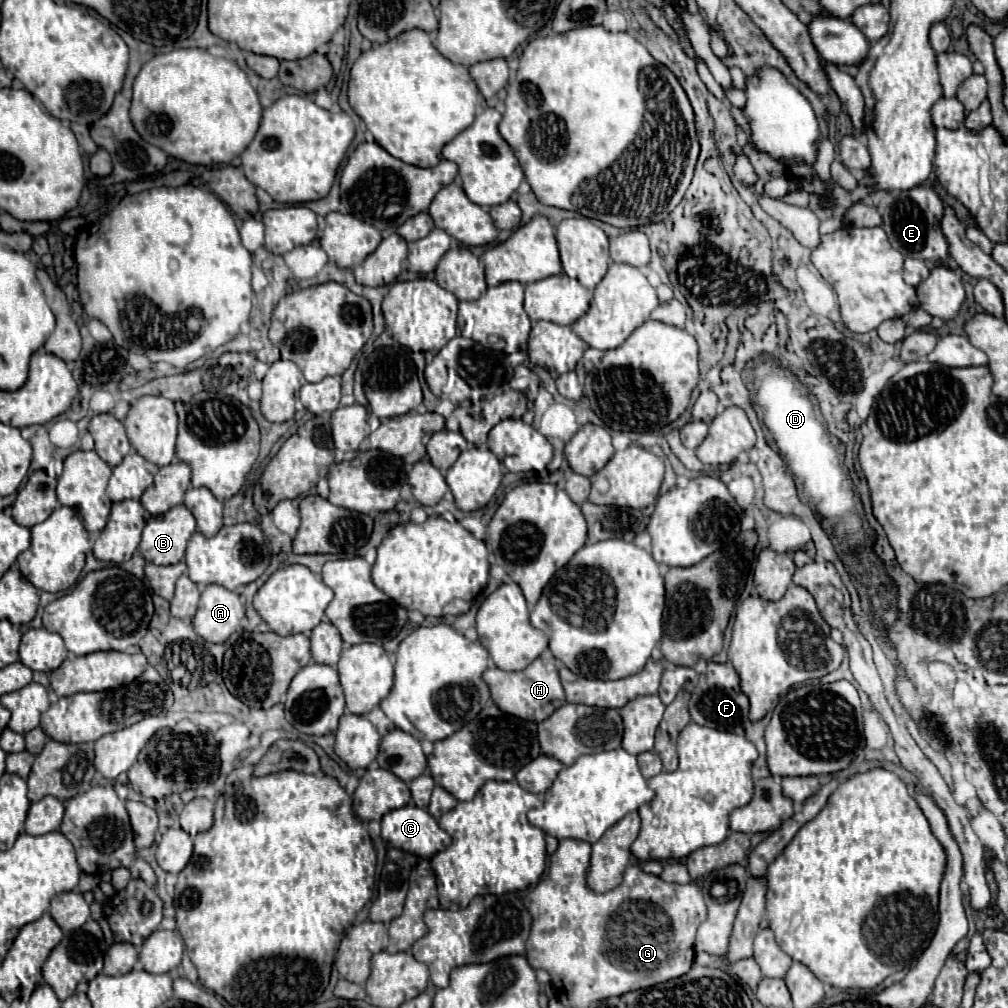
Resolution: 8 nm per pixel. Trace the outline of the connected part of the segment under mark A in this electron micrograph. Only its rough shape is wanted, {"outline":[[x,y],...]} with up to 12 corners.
{"outline":[[210,584],[192,618],[194,632],[220,644],[244,620],[236,592]]}

